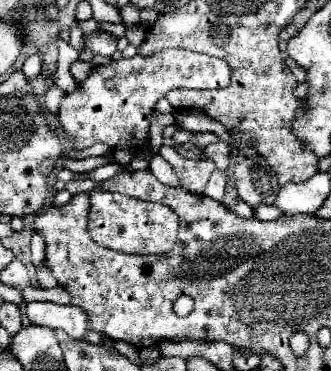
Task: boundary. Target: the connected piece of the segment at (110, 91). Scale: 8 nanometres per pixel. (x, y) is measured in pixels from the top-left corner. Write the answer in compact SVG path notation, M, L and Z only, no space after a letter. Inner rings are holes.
M170 48L162 50L154 56L134 56L134 58L122 58L118 62L110 62L104 66L94 66L90 76L76 86L76 90L68 92L62 98L58 118L62 128L66 130L68 138L72 140L72 146L92 146L94 142L106 142L108 146L120 146L126 142L134 152L148 148L148 130L150 130L150 118L154 104L164 98L172 88L222 88L230 82L230 68L226 60L212 58L208 54L196 54L190 50ZM106 80L112 80L112 88L106 86Z

